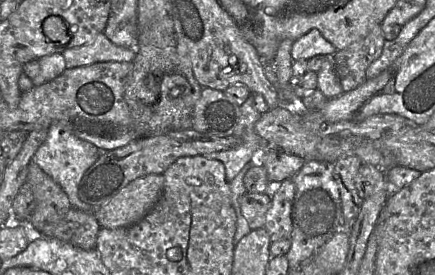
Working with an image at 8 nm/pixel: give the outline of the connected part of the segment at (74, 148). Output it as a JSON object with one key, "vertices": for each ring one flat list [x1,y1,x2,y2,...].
{"vertices":[[63,124,50,126,48,135,38,148,32,162,50,176,67,194,73,208,83,211,95,211,95,208,80,200,78,188,85,172,98,160,101,150,94,144,72,134]]}

